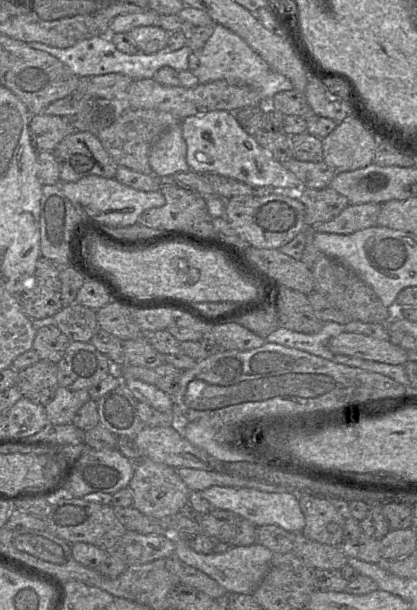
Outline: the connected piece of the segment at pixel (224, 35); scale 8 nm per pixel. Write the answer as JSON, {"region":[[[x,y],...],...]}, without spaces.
{"region":[[[214,25],[213,33],[202,49],[192,50],[200,60],[198,68],[191,70],[199,83],[225,80],[237,86],[253,88],[261,98],[261,104],[267,104],[281,91],[294,89],[291,81],[273,70],[240,36],[221,25]]]}

